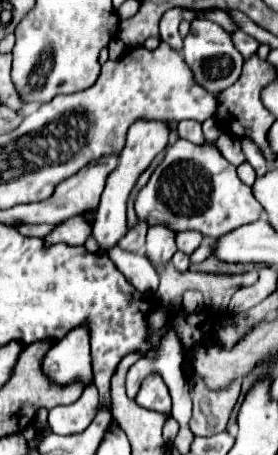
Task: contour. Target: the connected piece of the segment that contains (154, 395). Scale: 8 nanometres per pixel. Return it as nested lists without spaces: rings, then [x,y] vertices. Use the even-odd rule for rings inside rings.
[[[150,374],[150,376],[146,376],[146,380],[142,380],[142,386],[140,386],[140,392],[138,392],[135,401],[142,408],[170,414],[170,406],[172,406],[170,392],[168,392],[160,374]]]

